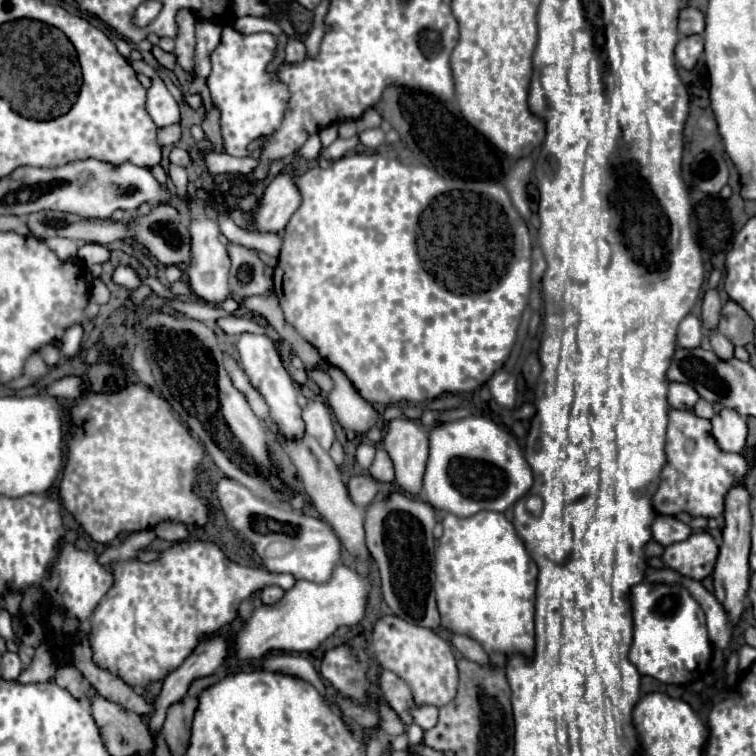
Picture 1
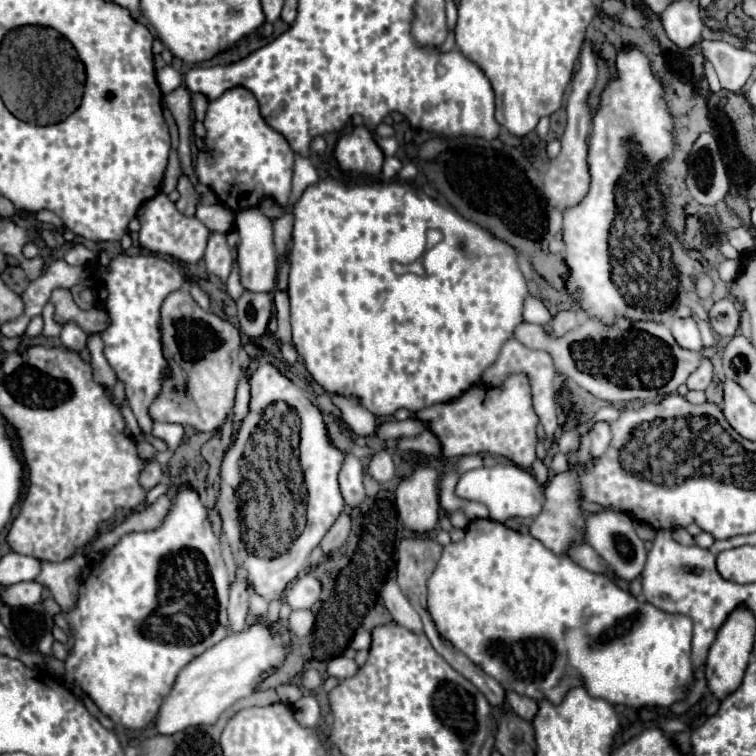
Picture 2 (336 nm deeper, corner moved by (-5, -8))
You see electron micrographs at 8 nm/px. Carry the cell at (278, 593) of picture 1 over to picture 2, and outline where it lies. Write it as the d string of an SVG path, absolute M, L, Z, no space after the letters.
M305 574L297 578L285 594L287 604L297 610L297 608L311 608L321 596L321 582L313 574Z

